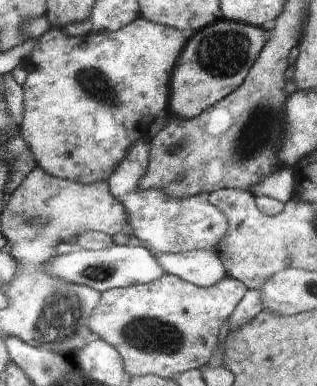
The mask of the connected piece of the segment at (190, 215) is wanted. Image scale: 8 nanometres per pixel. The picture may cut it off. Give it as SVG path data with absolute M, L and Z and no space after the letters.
M146 138L136 140L126 158L114 168L108 178L110 194L118 198L128 214L130 226L136 234L135 241L148 246L156 253L180 253L192 249L214 249L226 232L226 216L212 206L203 196L192 196L186 200L174 200L162 190L142 190L140 180L148 168L148 150Z

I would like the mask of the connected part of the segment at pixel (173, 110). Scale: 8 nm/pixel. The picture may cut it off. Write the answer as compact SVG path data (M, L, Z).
M220 20L196 32L184 46L169 82L168 115L194 118L209 106L232 94L244 82L262 46L268 42L262 28Z

